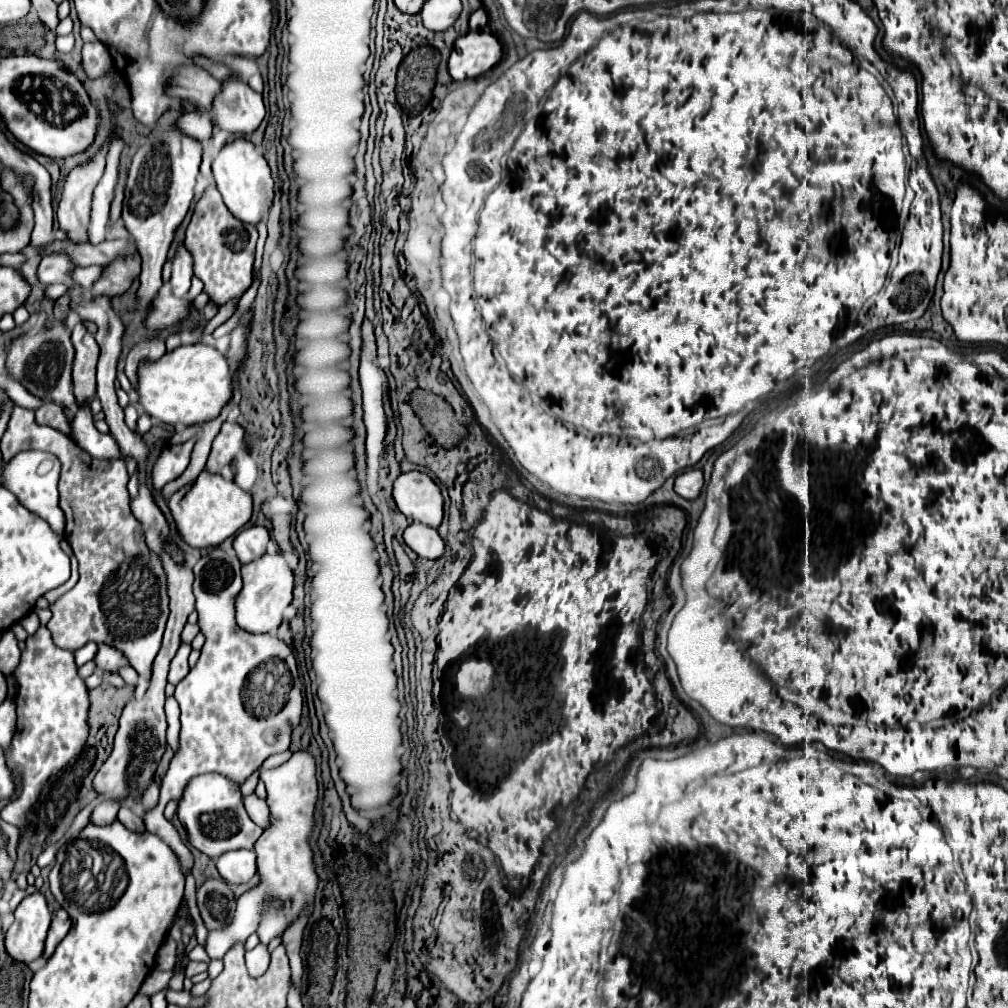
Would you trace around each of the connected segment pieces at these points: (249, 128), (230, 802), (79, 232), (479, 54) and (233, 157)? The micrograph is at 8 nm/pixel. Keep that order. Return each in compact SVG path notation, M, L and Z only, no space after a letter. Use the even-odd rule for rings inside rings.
M242 79L222 83L222 93L214 99L214 123L230 133L248 135L258 129L266 115L262 95L252 91Z
M218 773L210 775L198 775L192 777L190 783L184 789L184 795L178 805L178 819L184 825L188 833L188 841L202 853L206 853L210 859L218 859L226 851L236 849L252 849L258 837L262 835L262 827L258 827L246 813L242 803L240 785L234 785L228 777L222 777ZM202 815L210 815L210 827L202 825Z
M104 147L100 155L96 155L88 165L76 167L70 175L66 175L62 201L58 205L56 217L60 229L68 233L70 243L88 243L92 195L104 175L106 151L108 147Z
M470 31L460 37L450 53L448 71L456 81L474 79L502 59L500 41L488 31Z
M236 139L234 143L224 145L216 161L212 163L212 171L218 191L222 193L224 203L234 217L248 225L258 225L260 221L268 219L274 201L274 179L268 161L262 157L262 153L256 151L256 147L250 141Z

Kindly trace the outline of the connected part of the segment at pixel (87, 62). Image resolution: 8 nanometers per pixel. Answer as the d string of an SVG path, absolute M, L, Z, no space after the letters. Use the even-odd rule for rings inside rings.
M100 41L84 43L82 61L84 61L84 69L88 77L102 77L114 65L108 49Z

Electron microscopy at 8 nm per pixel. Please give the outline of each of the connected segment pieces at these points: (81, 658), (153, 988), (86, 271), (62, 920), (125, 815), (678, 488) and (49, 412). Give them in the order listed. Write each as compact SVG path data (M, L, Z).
M88 643L88 645L84 645L82 649L78 649L78 651L74 653L74 657L76 657L76 665L78 665L78 667L84 665L84 663L90 661L94 655L96 655L96 643Z
M157 969L150 971L140 986L138 993L147 996L154 995L154 993L157 993L168 986L171 976L173 976L172 971L163 972Z
M97 265L77 267L72 272L72 278L79 285L82 285L84 289L91 289L94 282L101 276L102 273L103 267Z
M60 909L60 911L54 913L54 919L52 919L52 925L50 925L50 931L48 931L48 939L46 939L44 959L48 959L48 957L54 953L54 949L58 947L58 943L60 943L60 941L66 937L66 933L70 931L70 925L72 925L70 915L68 915L64 909Z
M122 807L118 811L118 820L131 831L144 831L144 822L142 818L136 815L129 807Z
M690 469L690 471L684 471L676 477L674 491L684 499L696 499L702 491L702 485L704 485L702 469Z
M44 403L42 407L38 407L36 409L36 421L50 425L52 429L58 429L62 433L68 431L68 417L58 403Z

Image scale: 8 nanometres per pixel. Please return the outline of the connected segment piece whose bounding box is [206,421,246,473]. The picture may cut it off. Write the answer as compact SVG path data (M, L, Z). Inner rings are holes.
M222 423L220 433L212 443L212 453L208 457L206 469L212 473L220 473L224 465L230 465L230 461L240 451L244 451L244 435L246 431L238 423Z

